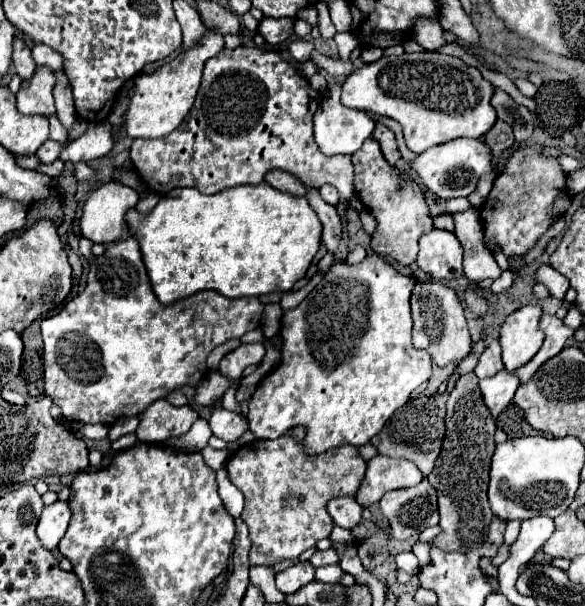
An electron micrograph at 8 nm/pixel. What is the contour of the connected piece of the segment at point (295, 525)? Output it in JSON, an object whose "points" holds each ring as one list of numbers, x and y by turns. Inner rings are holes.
{"points":[[296,429,296,433,292,433,292,437,284,435,284,437,274,439,274,441,244,445,226,463,230,481,246,497,242,519,250,529,250,543,252,543,250,563,252,565,272,567,280,559,296,559,302,551,314,547,316,541,328,537,332,531,332,517,326,511,326,503,332,497,344,497,344,495,354,497,360,481,364,479,366,461,360,457,358,447,344,445,344,447,326,451,326,453,316,455,316,457,306,457,306,455,302,455,302,449,300,449,302,447,300,437,302,437,302,431]]}

